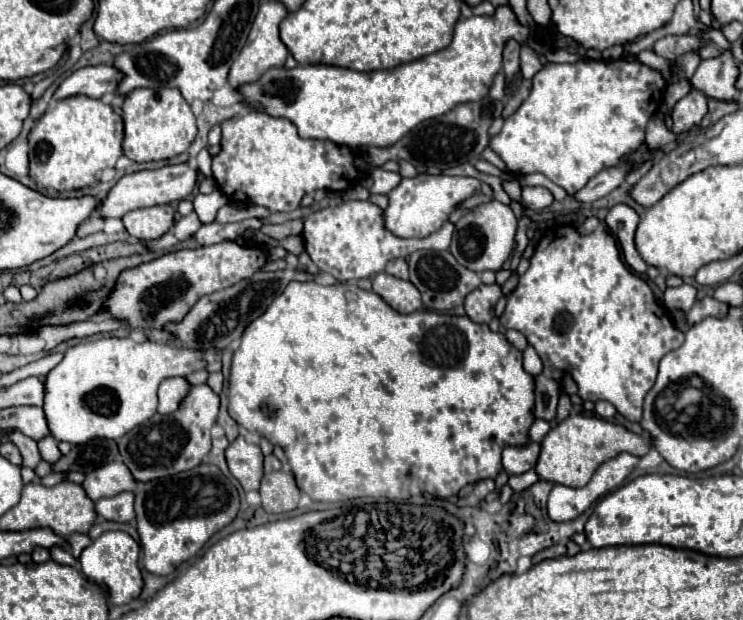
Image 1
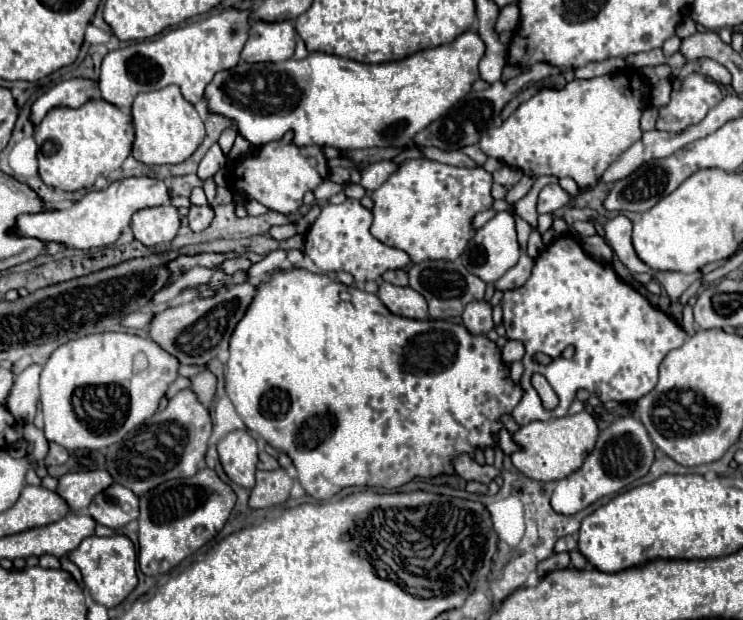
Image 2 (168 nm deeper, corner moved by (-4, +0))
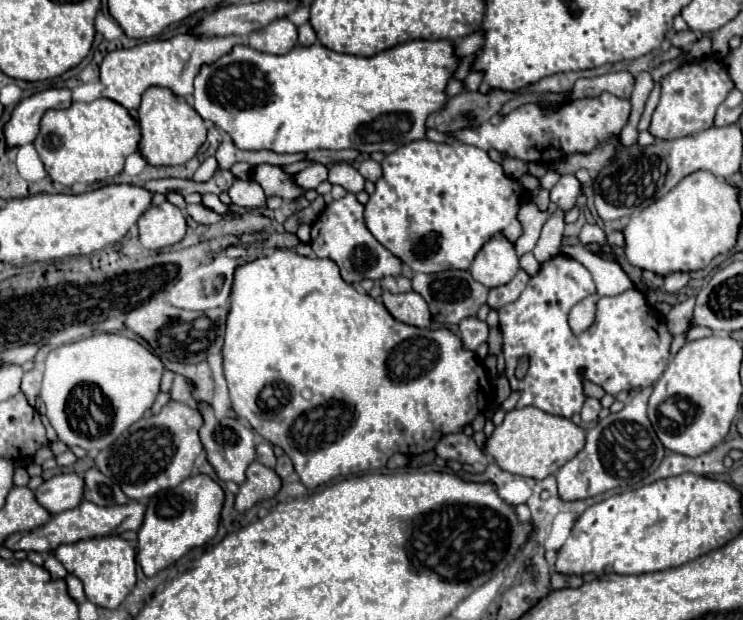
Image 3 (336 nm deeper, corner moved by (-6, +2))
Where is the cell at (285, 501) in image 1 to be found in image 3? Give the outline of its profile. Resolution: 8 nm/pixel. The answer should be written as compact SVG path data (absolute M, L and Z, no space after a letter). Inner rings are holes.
M252 462L246 470L246 480L240 484L240 490L234 500L234 508L244 512L250 510L254 504L272 498L282 486L282 480L276 476L272 468L266 468L260 462Z

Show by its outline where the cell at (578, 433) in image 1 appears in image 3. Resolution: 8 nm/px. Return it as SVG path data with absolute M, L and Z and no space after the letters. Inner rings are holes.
M526 406L506 412L504 422L496 426L494 432L486 438L484 452L492 456L502 470L510 474L542 480L554 474L570 458L574 458L576 452L584 448L584 442L586 442L584 430L576 426L572 420L546 414L534 406Z

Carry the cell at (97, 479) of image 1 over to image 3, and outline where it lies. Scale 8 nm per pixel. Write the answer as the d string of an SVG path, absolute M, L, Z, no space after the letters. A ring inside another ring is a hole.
M58 474L46 482L42 482L34 496L42 508L46 508L52 516L64 510L76 508L82 502L84 482L78 474Z

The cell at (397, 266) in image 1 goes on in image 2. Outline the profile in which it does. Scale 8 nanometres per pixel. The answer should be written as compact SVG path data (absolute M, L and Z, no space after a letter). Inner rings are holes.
M388 270L386 274L382 274L382 278L390 284L396 284L396 286L408 286L406 270Z

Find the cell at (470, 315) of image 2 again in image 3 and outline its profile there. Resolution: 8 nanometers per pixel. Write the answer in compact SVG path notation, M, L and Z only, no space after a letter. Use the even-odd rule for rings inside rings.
M464 318L460 324L460 338L462 338L462 344L464 348L468 350L476 350L482 342L486 342L488 338L488 324L478 320L478 318Z

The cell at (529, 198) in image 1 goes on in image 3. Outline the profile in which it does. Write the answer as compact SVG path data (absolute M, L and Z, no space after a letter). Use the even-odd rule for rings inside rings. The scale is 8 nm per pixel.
M564 174L558 184L550 190L550 200L566 214L568 210L574 208L576 198L580 194L580 182L574 174Z

